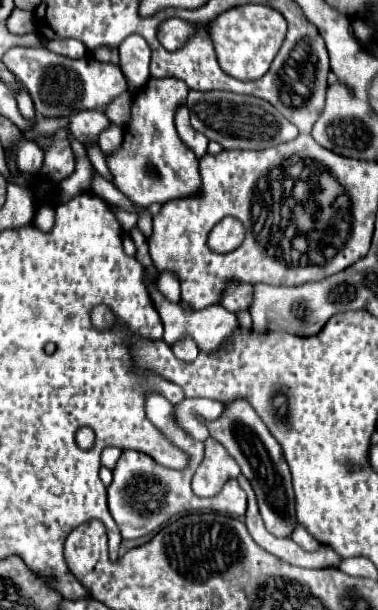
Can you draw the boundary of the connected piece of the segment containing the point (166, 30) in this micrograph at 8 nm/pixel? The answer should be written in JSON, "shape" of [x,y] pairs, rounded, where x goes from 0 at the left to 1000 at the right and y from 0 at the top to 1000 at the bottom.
{"shape":[[[447,30],[415,46],[415,62],[437,82],[474,82],[500,56],[511,56],[511,43],[479,30]]]}

